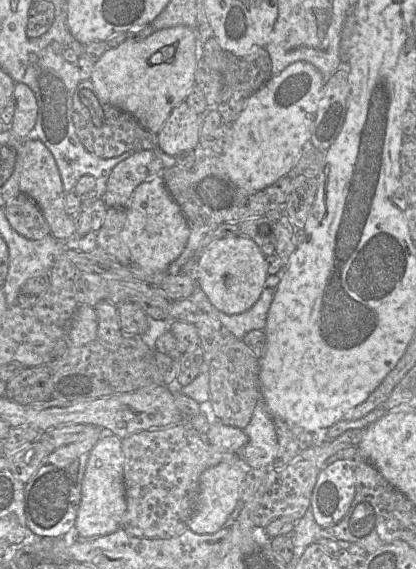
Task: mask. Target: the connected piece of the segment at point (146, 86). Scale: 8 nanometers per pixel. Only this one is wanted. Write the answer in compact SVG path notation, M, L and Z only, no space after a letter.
M175 26L154 31L143 41L126 40L116 48L109 48L94 64L91 82L101 98L133 117L146 129L158 134L173 108L186 100L195 85L197 67L197 29Z

